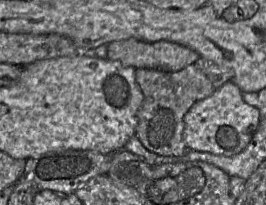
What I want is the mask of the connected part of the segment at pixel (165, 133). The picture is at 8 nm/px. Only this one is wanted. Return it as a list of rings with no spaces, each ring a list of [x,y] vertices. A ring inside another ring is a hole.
[[[195,64],[177,72],[136,69],[135,81],[143,94],[138,110],[137,138],[147,150],[158,156],[184,156],[190,150],[183,140],[184,116],[194,103],[214,92],[211,81]]]

